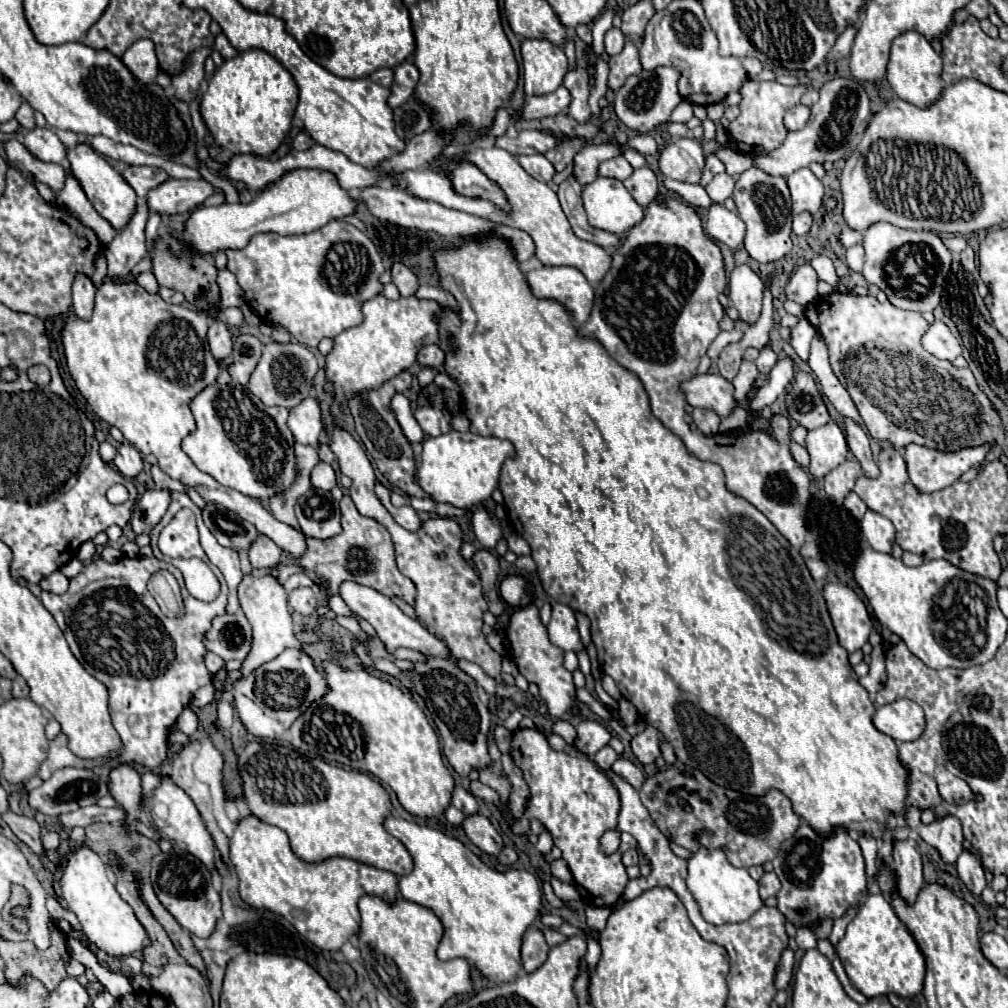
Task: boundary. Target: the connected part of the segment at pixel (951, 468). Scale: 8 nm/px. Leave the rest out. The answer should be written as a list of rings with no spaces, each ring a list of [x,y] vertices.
[[[996,442],[980,444],[980,446],[972,446],[972,448],[960,448],[956,452],[942,452],[942,450],[934,450],[934,448],[926,448],[926,446],[918,446],[918,444],[908,444],[904,458],[906,458],[906,464],[908,464],[908,474],[910,474],[912,484],[920,492],[936,492],[936,490],[942,490],[944,486],[950,486],[964,472],[968,472],[972,466],[980,464],[984,460],[984,456],[994,446],[996,446]]]

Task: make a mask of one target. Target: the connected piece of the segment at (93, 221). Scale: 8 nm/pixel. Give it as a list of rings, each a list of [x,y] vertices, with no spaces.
[[[64,164],[64,170],[66,170],[66,182],[64,182],[64,188],[56,194],[56,202],[60,202],[60,206],[66,208],[72,216],[82,220],[82,224],[92,228],[98,234],[98,238],[102,240],[102,244],[112,242],[112,238],[118,232],[94,210],[94,206],[90,204],[90,200],[86,198],[84,190],[82,190],[80,182],[76,178],[72,178],[68,164]]]

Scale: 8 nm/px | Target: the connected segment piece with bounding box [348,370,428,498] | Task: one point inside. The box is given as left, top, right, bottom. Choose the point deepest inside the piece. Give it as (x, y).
(376, 425)

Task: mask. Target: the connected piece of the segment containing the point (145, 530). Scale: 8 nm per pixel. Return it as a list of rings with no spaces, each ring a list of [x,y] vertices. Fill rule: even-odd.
[[[148,490],[134,504],[132,510],[132,530],[136,534],[150,534],[150,530],[160,522],[170,504],[170,490]]]

